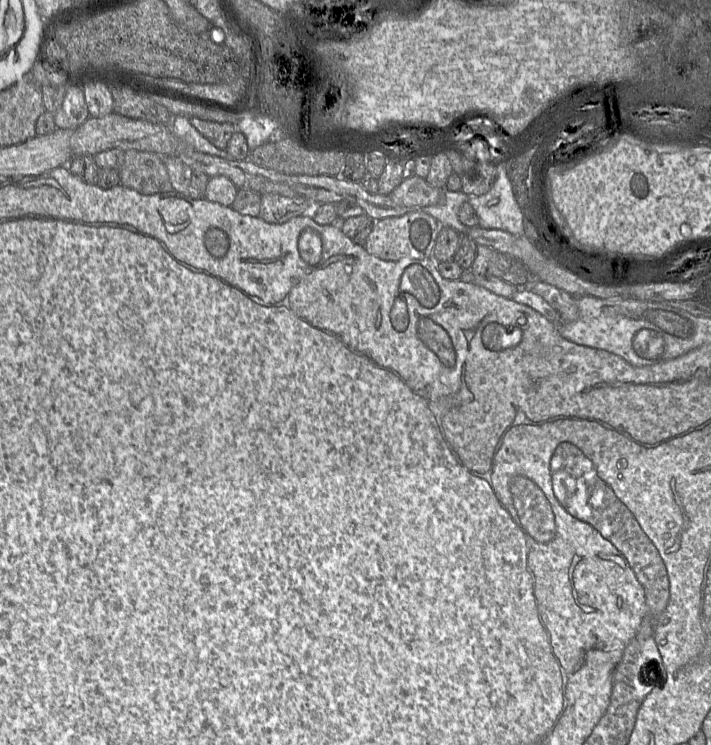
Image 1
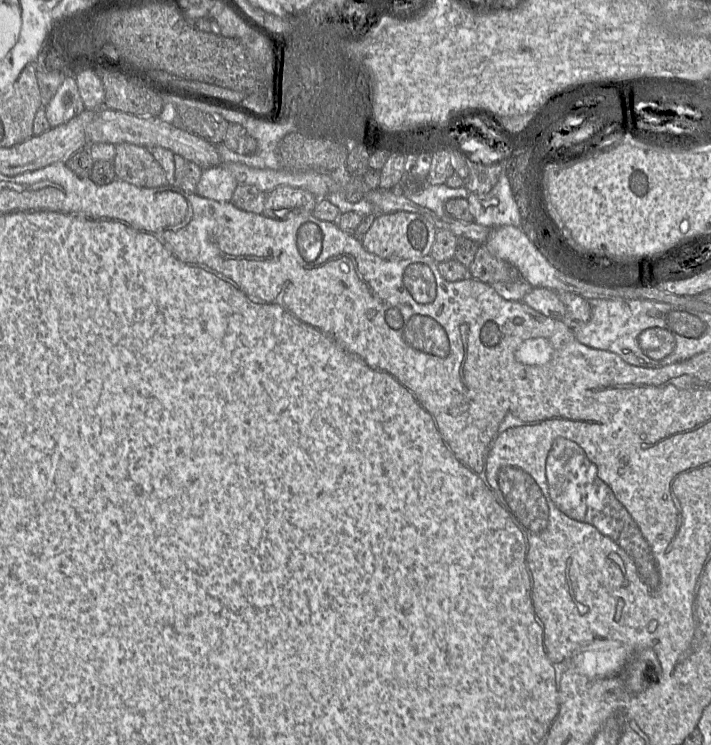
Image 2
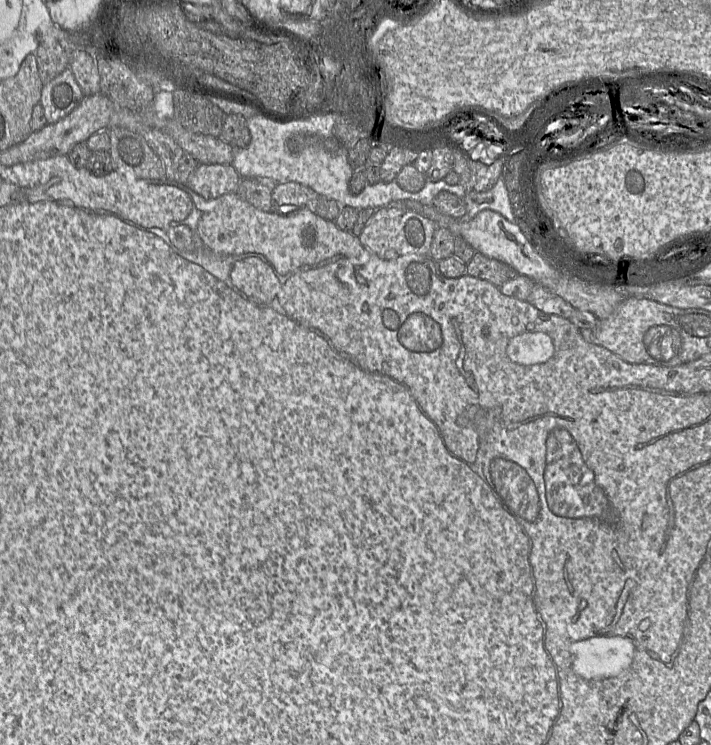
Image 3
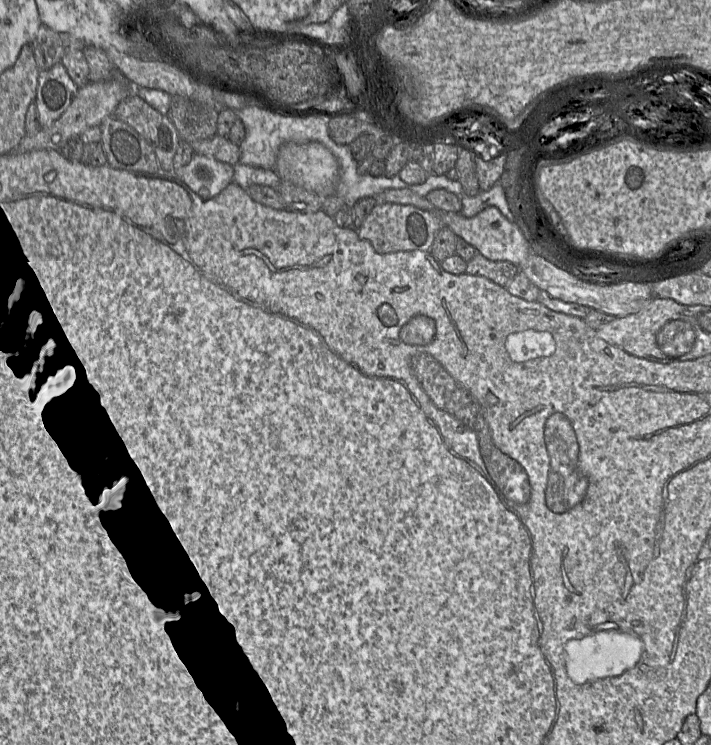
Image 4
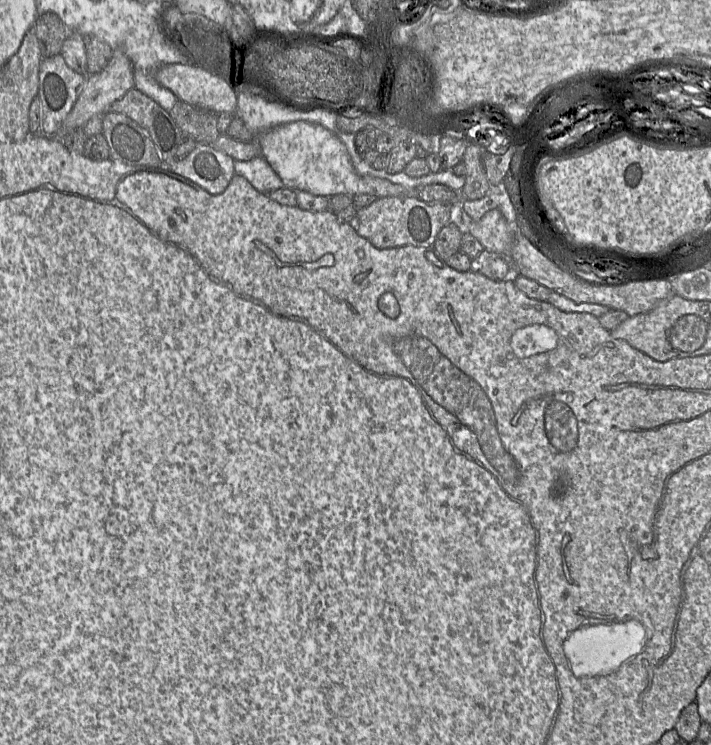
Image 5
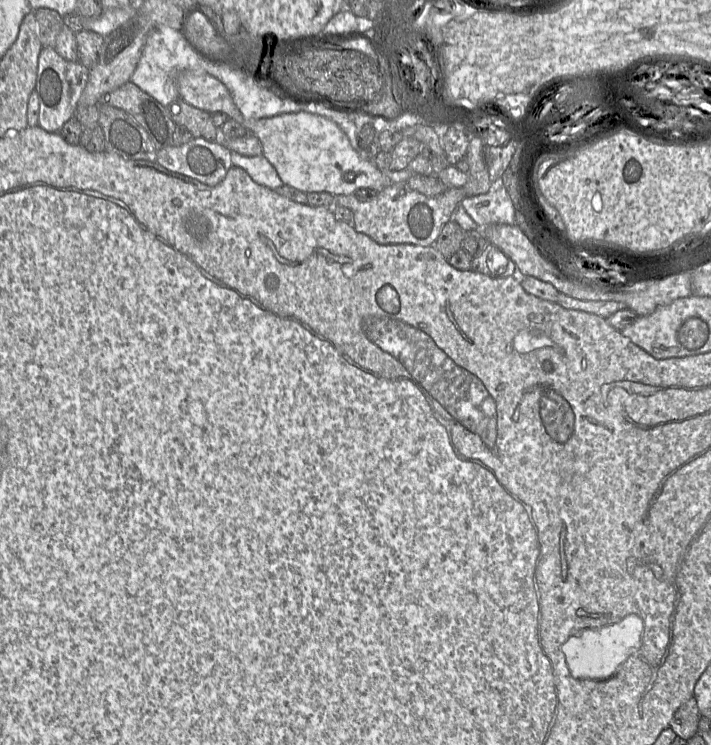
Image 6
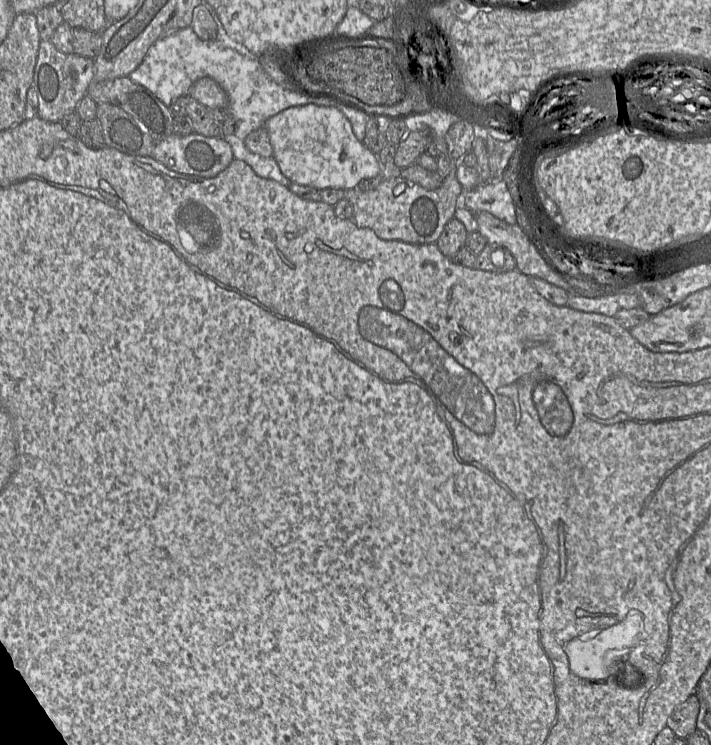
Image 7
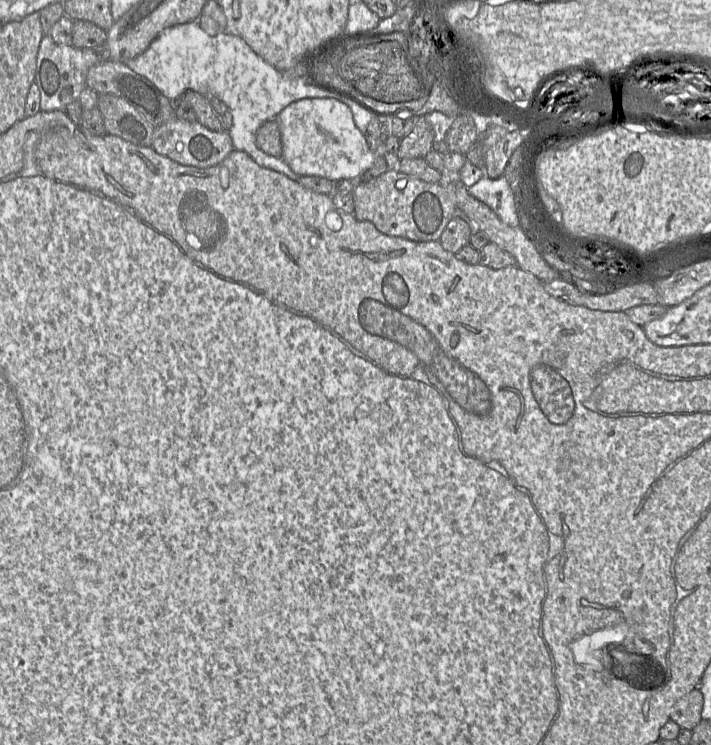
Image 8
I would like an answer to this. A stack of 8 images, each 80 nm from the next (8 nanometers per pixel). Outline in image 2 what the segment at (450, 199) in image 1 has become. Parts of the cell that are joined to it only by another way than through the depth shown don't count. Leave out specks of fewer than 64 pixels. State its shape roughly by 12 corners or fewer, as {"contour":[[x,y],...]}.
{"contour":[[429,184],[422,192],[402,193],[408,200],[440,217],[450,198],[467,199],[463,186]]}

